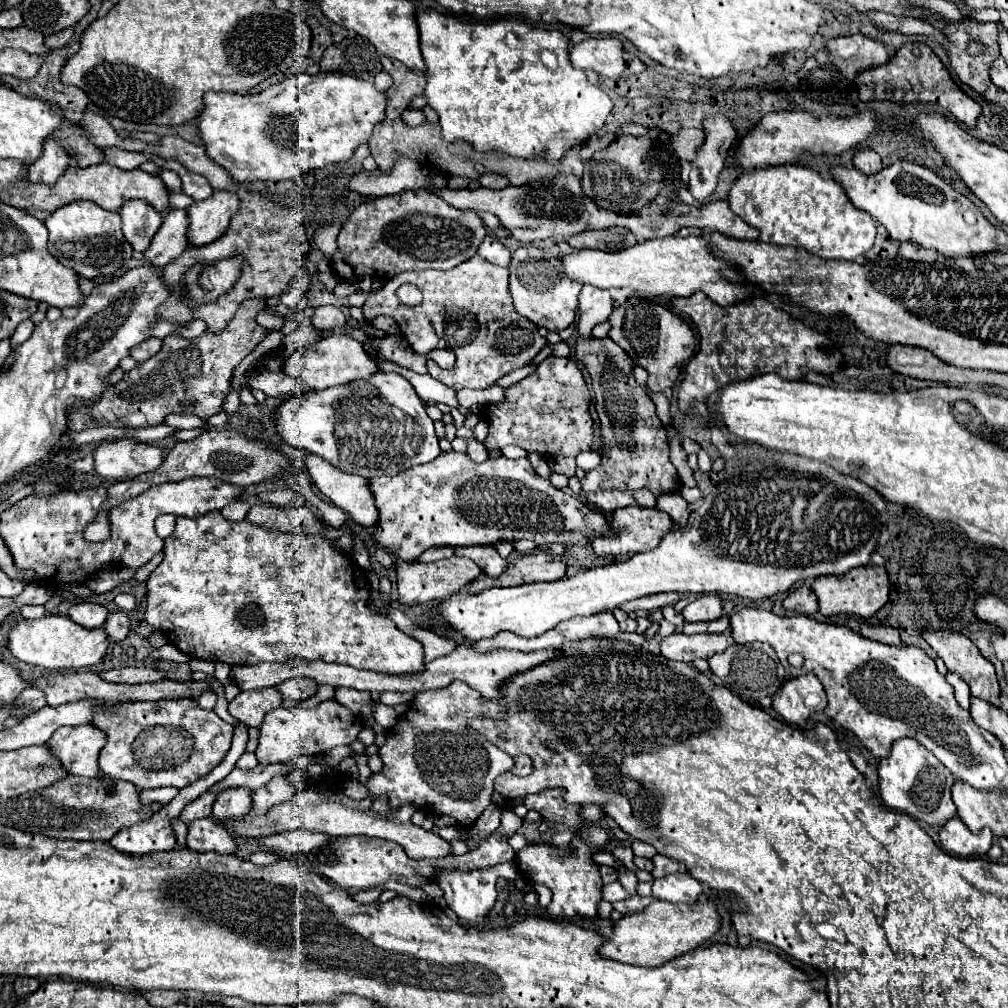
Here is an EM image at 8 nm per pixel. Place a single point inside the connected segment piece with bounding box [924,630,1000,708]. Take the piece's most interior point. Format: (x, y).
(959, 654)

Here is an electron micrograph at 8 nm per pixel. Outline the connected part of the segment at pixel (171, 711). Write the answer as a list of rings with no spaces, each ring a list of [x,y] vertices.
[[[192,698],[178,700],[156,700],[156,702],[128,702],[122,708],[114,708],[114,716],[102,716],[102,712],[92,720],[102,732],[106,732],[108,742],[100,752],[100,770],[110,780],[132,782],[140,790],[174,786],[184,788],[198,778],[210,774],[228,754],[234,726],[224,722],[216,712],[202,710]]]

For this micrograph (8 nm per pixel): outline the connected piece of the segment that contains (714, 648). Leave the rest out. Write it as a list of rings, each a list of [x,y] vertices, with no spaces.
[[[730,630],[722,634],[694,634],[694,636],[672,634],[660,642],[660,652],[668,660],[680,660],[690,664],[696,658],[710,658],[714,654],[720,654],[730,646],[734,646],[734,636]]]

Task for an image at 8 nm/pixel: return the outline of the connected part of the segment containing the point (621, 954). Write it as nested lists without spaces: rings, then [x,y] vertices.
[[[654,900],[642,912],[622,916],[614,928],[610,940],[598,950],[602,958],[610,958],[632,966],[662,966],[682,952],[690,952],[708,942],[720,928],[720,916],[714,902],[698,900],[696,904],[670,904]]]

